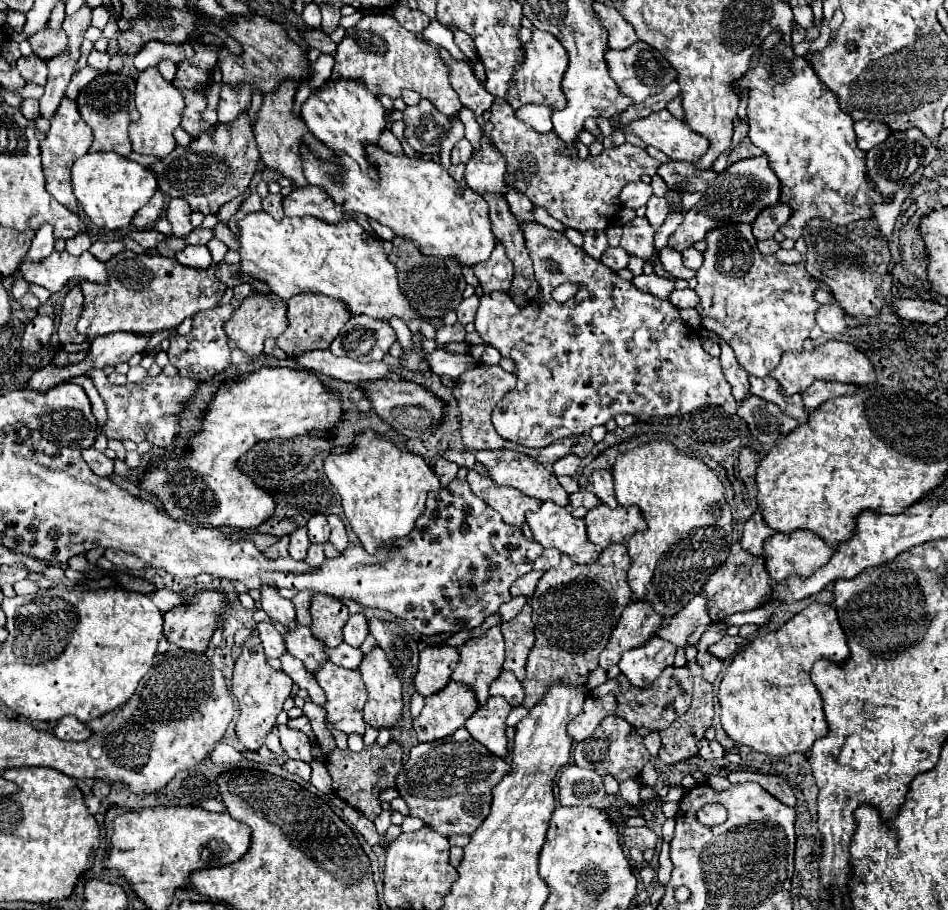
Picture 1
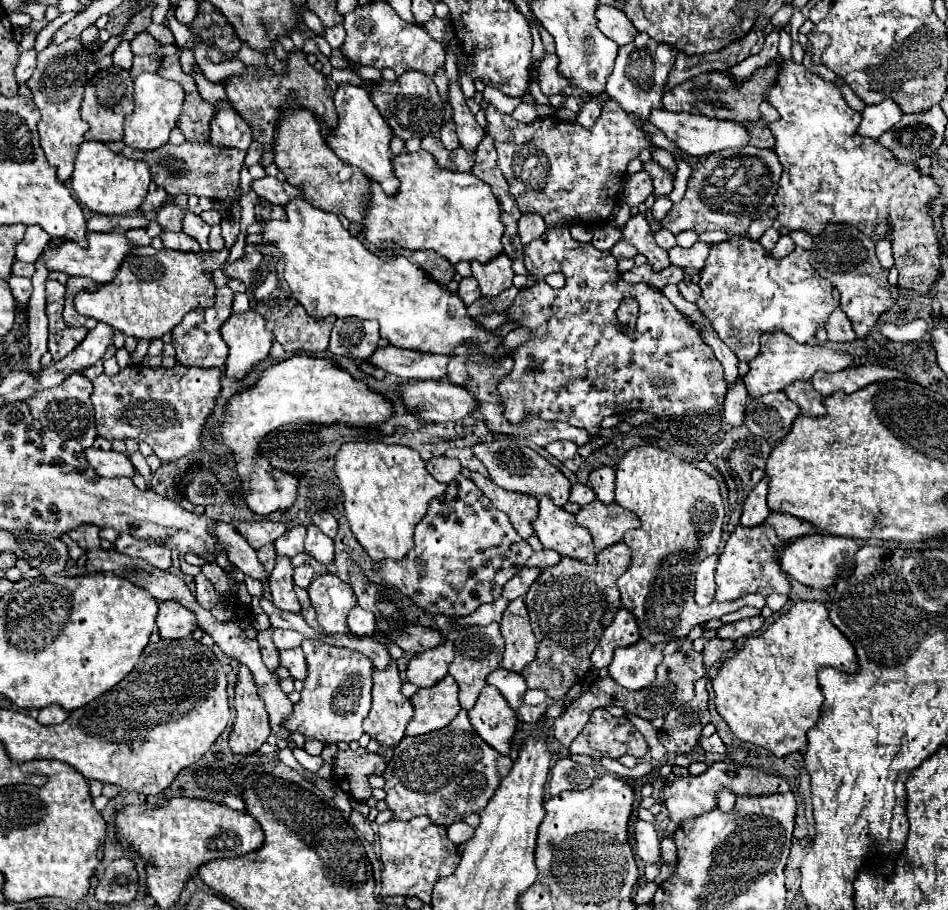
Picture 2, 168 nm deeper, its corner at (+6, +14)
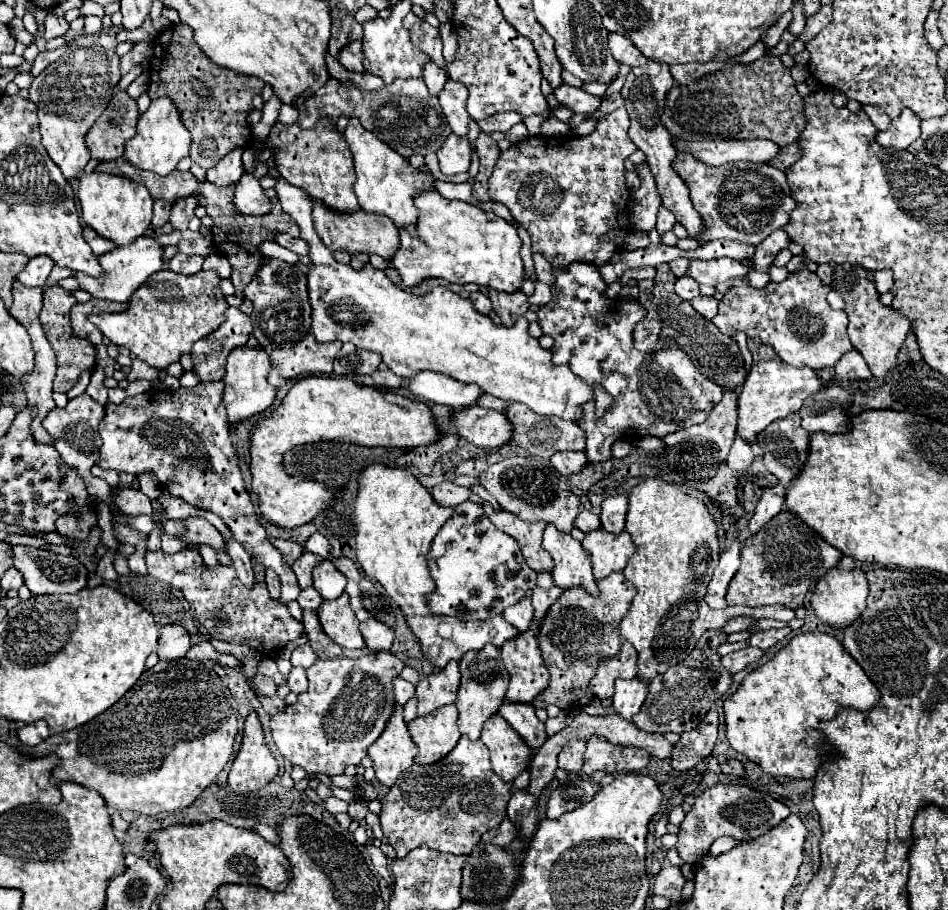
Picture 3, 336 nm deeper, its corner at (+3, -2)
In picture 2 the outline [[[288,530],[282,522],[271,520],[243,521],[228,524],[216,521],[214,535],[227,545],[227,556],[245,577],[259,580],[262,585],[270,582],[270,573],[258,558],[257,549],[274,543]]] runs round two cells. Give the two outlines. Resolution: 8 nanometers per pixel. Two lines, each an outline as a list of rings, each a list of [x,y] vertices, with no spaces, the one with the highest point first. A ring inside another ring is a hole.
[[[271,520],[239,521],[234,524],[234,528],[247,539],[249,546],[255,551],[267,543],[274,543],[288,530],[282,522]]]
[[[216,521],[214,535],[222,544],[227,545],[227,556],[229,561],[234,563],[245,577],[259,580],[262,585],[270,582],[270,573],[263,567],[258,558],[257,551],[249,546],[248,541],[243,535],[237,533],[234,524],[223,521]]]

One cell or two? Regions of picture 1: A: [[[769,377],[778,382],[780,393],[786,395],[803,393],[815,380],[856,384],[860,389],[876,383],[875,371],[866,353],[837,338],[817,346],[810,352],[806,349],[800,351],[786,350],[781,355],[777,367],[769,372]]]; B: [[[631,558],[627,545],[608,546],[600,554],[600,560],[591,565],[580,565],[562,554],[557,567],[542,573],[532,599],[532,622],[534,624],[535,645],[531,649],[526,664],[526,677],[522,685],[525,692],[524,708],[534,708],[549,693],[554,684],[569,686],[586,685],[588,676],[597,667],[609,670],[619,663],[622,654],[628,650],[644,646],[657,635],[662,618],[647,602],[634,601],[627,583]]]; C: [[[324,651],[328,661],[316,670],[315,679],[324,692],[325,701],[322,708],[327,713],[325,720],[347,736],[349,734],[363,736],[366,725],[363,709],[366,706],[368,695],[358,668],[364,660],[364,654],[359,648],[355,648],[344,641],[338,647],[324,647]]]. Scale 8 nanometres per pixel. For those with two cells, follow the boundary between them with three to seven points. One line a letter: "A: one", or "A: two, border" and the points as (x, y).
A: one
B: two, border (633, 600), (622, 610), (616, 625), (610, 633), (610, 638), (598, 656), (598, 666)
C: two, border (328, 661), (330, 660), (345, 668), (357, 669)

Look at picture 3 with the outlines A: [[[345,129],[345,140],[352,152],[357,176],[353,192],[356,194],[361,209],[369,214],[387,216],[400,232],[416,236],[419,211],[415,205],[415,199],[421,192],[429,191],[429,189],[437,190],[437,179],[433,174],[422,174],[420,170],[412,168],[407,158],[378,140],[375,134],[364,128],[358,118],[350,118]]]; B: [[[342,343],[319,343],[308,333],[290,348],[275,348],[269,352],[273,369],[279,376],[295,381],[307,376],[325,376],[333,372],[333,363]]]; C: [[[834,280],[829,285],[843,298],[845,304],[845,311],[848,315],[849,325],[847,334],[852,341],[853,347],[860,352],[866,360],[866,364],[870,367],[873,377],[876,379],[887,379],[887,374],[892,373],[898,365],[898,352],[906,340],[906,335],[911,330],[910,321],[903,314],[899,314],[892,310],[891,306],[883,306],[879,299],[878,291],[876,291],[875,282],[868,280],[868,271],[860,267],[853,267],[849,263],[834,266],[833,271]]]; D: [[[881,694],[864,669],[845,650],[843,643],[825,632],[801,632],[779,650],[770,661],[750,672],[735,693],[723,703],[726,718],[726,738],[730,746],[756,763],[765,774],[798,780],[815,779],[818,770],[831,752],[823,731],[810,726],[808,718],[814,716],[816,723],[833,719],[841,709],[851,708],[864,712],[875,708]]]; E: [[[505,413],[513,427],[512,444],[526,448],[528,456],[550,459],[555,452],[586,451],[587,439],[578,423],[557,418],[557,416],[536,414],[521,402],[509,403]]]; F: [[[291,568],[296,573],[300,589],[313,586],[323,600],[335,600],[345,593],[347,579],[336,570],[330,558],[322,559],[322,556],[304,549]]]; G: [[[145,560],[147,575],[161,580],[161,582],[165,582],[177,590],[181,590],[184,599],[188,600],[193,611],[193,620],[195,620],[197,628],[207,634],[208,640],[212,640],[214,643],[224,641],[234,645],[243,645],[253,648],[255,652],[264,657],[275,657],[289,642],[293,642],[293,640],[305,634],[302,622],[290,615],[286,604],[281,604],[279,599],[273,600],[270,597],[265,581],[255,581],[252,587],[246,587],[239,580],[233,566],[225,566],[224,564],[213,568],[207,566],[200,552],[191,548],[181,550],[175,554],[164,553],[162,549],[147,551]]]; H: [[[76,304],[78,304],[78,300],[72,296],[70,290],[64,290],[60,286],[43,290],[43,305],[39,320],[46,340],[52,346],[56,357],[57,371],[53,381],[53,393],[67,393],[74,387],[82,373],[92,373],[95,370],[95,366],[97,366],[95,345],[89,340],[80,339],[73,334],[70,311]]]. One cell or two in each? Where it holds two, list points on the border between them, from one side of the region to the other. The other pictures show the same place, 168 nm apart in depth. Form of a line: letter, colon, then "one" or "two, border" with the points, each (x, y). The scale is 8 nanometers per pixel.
A: one
B: one
C: one
D: one
E: one
F: two, border (323, 560), (313, 570), (313, 585)
G: one
H: one

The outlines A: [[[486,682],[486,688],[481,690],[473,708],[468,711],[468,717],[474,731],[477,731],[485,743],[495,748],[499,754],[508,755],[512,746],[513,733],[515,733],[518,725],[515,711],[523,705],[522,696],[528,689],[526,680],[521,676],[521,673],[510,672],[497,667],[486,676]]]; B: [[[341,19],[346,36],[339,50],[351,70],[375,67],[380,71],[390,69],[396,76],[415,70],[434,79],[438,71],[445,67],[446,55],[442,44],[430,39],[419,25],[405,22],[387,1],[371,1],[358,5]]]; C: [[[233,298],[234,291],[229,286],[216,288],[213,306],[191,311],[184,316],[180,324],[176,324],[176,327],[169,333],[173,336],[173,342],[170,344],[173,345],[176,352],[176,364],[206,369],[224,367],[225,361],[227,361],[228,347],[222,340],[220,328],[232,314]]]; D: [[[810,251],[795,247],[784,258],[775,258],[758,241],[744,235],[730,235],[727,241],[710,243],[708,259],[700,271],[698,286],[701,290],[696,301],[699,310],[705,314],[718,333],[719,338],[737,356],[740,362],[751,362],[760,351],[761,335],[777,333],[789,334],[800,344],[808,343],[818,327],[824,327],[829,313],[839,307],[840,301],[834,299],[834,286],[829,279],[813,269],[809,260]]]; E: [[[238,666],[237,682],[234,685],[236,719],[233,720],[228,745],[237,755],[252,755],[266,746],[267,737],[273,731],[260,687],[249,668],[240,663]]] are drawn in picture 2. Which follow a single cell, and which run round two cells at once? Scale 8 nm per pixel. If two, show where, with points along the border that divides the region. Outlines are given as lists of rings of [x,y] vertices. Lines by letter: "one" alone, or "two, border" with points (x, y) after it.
A: two, border (487, 685), (493, 686), (514, 711)
B: one
C: one
D: one
E: one

